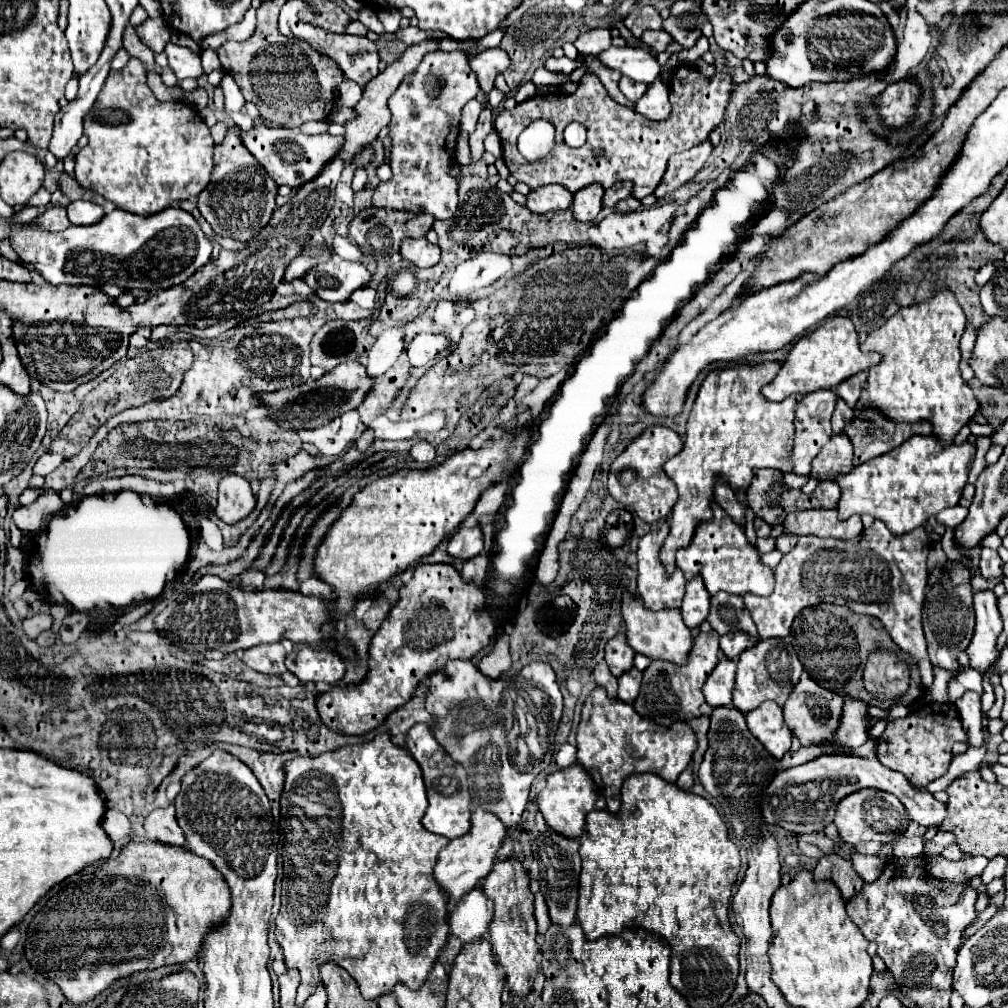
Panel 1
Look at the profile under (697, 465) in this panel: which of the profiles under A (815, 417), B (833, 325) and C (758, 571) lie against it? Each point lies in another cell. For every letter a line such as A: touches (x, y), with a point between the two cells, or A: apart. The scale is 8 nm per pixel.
A: touches (794, 434)
B: touches (775, 400)
C: touches (697, 525)

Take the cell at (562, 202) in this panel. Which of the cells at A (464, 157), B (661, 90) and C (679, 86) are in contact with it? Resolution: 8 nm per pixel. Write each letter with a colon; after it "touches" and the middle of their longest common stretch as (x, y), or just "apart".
A: apart
B: apart
C: touches (554, 183)

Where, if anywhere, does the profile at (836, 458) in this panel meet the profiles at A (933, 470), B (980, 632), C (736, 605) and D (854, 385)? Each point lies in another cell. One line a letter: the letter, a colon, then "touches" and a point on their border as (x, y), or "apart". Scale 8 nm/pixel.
A: touches (844, 473)
B: apart
C: apart
D: apart

